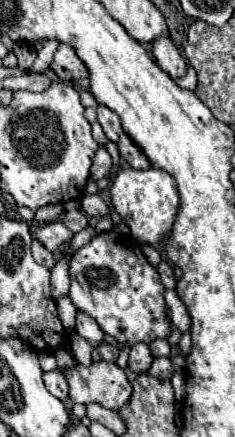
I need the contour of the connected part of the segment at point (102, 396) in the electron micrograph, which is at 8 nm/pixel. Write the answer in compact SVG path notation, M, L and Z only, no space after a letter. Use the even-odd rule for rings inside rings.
M95 361L93 365L77 365L65 373L69 383L69 399L73 403L99 403L105 409L121 409L131 399L131 383L115 363Z

